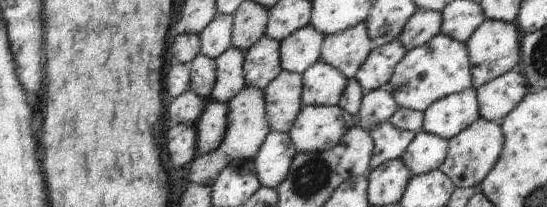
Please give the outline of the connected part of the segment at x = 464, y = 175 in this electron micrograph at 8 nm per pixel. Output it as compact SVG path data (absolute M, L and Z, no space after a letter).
M478 118L472 125L448 140L448 153L439 170L452 180L456 188L478 188L480 182L498 161L503 145L504 132L501 125Z

